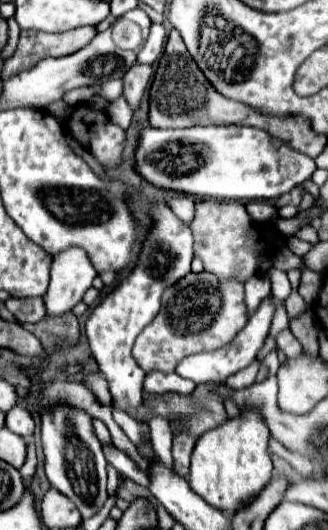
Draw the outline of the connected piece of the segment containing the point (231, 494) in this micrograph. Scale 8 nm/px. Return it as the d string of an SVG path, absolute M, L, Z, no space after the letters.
M254 408L240 410L240 416L228 418L220 426L204 432L192 452L192 466L188 476L190 488L196 490L196 494L200 494L214 508L234 514L240 506L248 504L250 498L256 496L270 480L272 462L268 454L268 440L270 430L266 420Z

